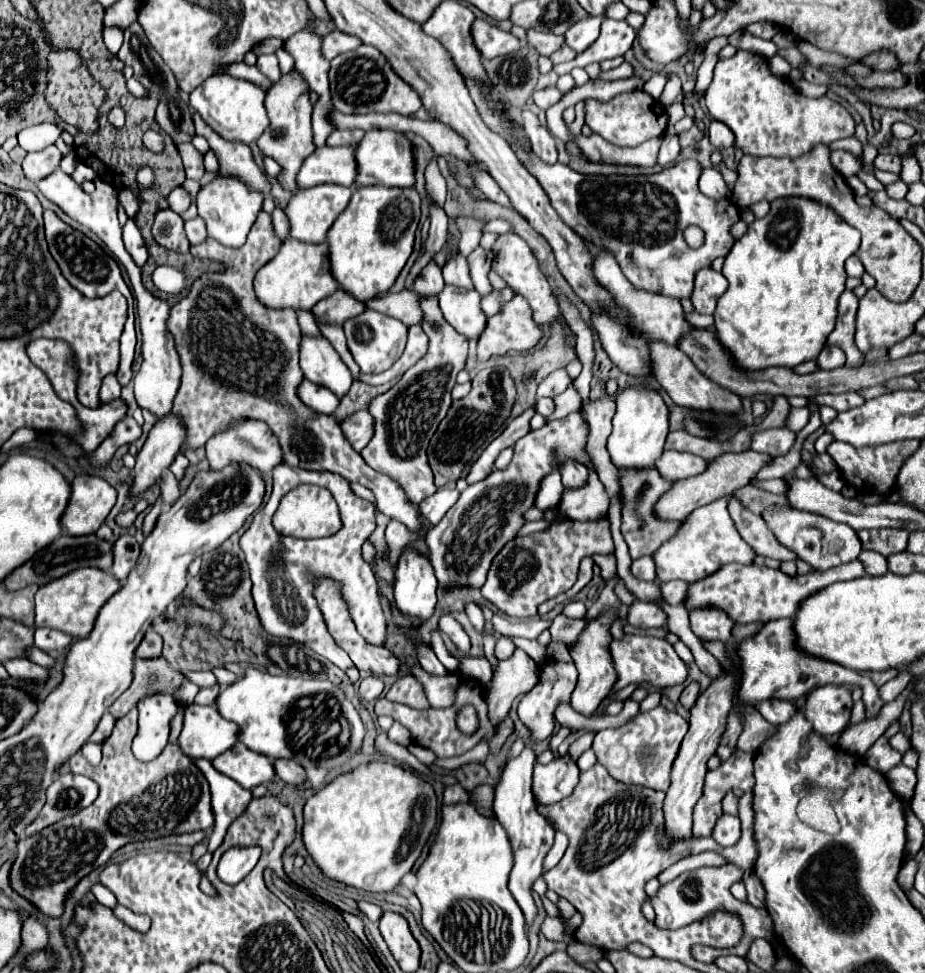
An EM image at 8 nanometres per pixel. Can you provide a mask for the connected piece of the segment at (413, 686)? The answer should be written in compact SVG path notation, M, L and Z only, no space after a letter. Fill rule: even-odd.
M400 676L388 690L386 694L388 700L392 702L400 702L400 704L406 704L410 708L418 708L418 710L424 710L424 708L430 708L428 700L426 700L426 694L420 686L418 680L414 680L412 676Z

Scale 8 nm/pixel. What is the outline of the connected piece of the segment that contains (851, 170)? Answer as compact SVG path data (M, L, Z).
M834 150L830 154L830 162L844 176L854 176L854 174L858 174L862 170L860 158L850 154L850 152L846 152L846 150Z

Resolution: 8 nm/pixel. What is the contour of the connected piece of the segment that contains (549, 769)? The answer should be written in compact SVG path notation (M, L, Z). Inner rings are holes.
M564 754L562 758L554 758L550 764L534 764L532 776L532 794L534 800L542 806L556 804L562 798L570 796L578 784L578 766L576 762Z

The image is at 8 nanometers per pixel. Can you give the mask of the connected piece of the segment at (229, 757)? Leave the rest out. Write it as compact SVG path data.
M238 742L228 752L216 756L212 764L218 772L226 774L228 778L236 780L242 788L248 788L248 790L254 786L266 784L276 776L274 764L270 762L270 758L248 750L242 742Z

